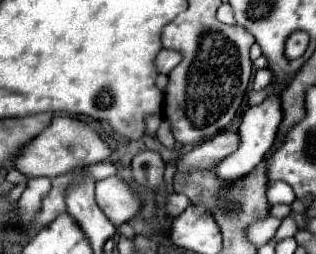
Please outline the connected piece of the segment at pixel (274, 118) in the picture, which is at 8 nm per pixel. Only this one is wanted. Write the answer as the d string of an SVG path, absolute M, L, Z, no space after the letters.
M269 94L259 106L249 108L245 112L241 124L239 124L239 130L237 130L237 134L239 134L239 148L219 162L219 166L217 166L219 178L221 180L237 180L237 178L243 178L245 174L249 174L263 160L265 152L273 146L281 120L283 120L283 110L281 110L279 94Z

